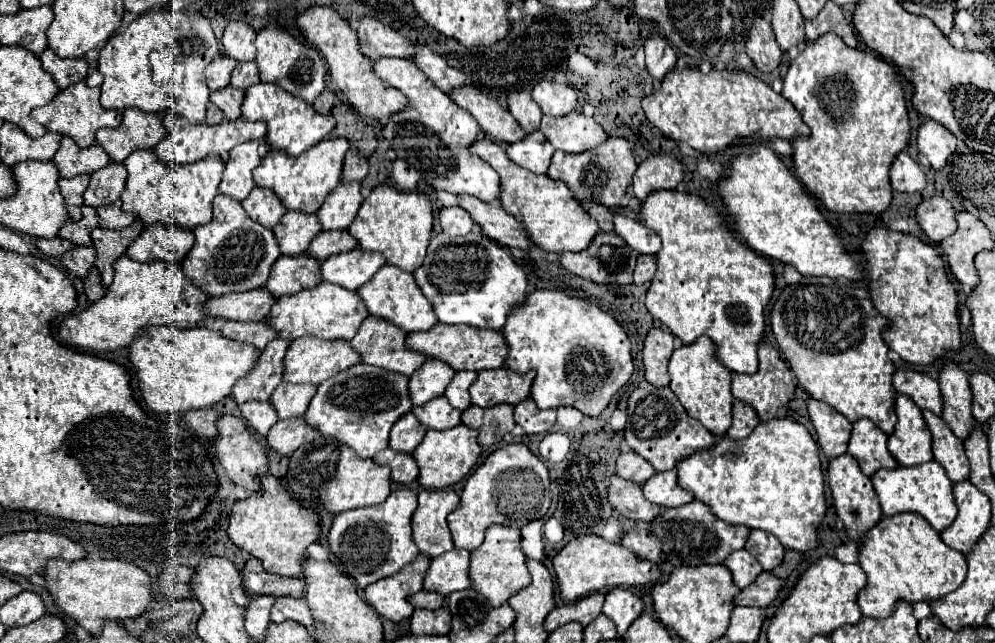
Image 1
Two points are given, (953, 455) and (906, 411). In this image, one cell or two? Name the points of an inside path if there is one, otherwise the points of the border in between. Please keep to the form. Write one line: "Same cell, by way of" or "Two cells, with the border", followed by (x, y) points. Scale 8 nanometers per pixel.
Two cells, with the border (922, 410), (925, 423), (927, 424), (927, 427), (929, 428), (929, 431), (932, 435), (932, 452), (934, 460)

